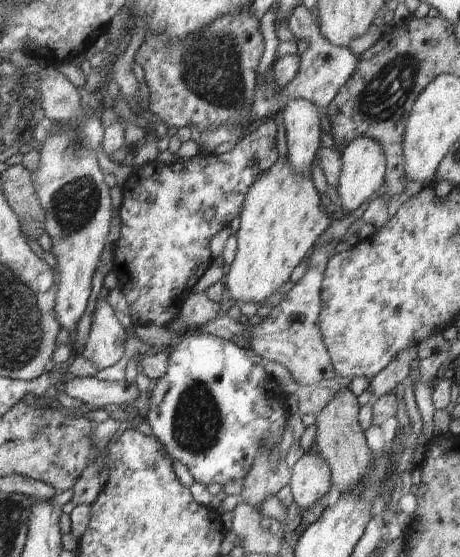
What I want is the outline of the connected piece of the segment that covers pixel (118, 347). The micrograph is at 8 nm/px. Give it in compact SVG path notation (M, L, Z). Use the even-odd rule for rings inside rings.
M100 299L91 318L90 332L82 356L99 369L116 364L124 354L127 333L107 299Z

